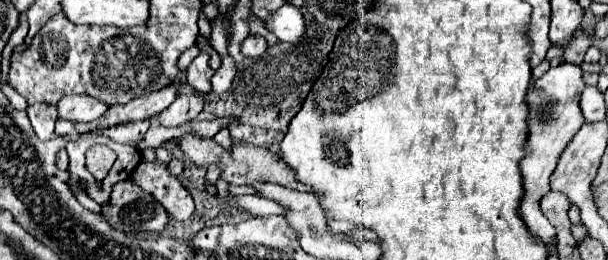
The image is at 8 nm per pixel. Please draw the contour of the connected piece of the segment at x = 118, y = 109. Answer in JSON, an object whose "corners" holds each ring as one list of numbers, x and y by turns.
{"corners":[[170,85,168,89,160,89,156,93,138,97,134,101,128,101,126,105,116,105,110,107,98,121,96,121,96,129,108,129,120,123,128,123,128,121,142,121,142,119,150,119,154,115,158,115,160,111,164,111,172,101,176,99,176,89,174,85]]}

